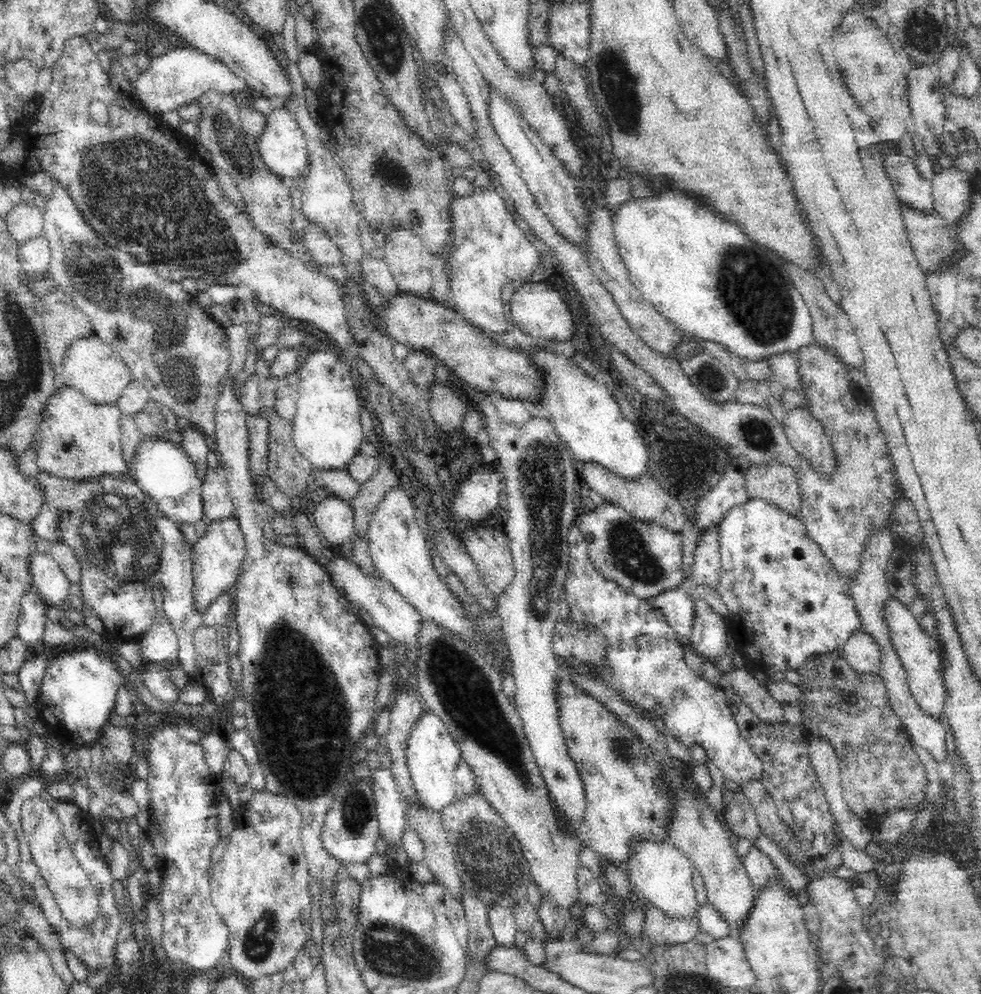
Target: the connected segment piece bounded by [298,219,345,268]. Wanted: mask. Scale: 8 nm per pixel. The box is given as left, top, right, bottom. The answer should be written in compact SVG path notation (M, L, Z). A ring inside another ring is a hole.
M306 219L306 226L302 228L302 233L298 237L301 243L310 250L316 264L320 264L322 268L345 266L341 248L329 237L326 227Z

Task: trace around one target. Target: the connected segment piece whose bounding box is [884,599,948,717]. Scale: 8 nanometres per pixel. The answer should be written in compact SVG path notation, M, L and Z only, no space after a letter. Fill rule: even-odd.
M890 599L887 602L884 615L888 619L890 634L894 641L898 654L902 657L904 663L908 684L912 696L920 705L920 708L932 716L941 717L945 710L946 683L945 670L948 664L945 664L945 644L941 637L933 633L926 632L922 620L918 619L909 605L906 605L899 600Z

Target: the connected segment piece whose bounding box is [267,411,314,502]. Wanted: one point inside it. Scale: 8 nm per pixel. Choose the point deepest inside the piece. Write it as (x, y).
(287, 465)

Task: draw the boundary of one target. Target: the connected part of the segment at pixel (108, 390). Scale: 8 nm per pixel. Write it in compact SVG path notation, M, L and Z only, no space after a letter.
M91 335L90 340L74 343L70 352L66 354L62 376L66 386L82 394L88 402L95 406L116 406L124 398L124 392L130 386L133 379L126 366L118 360L110 345Z

